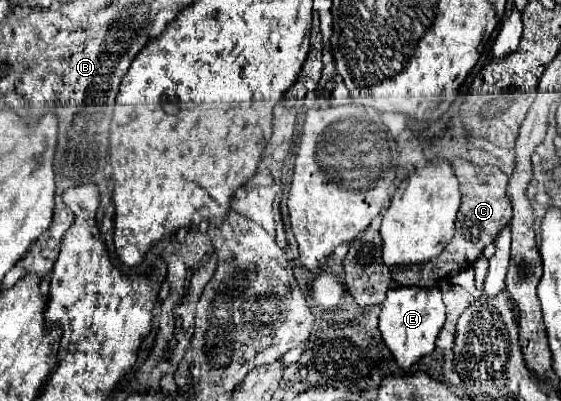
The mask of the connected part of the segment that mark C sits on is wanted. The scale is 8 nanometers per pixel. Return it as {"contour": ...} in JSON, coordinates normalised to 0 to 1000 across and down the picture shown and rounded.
{"contour":[[[811,399],[807,424],[822,459],[822,519],[811,554],[811,589],[793,613],[793,628],[779,648],[743,658],[743,668],[693,668],[708,708],[722,713],[775,713],[775,698],[797,693],[800,683],[840,668],[840,658],[861,633],[865,613],[879,608],[900,559],[911,549],[911,504],[904,494],[904,434],[886,414],[847,414],[829,399]]]}

